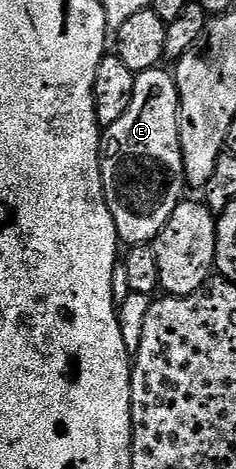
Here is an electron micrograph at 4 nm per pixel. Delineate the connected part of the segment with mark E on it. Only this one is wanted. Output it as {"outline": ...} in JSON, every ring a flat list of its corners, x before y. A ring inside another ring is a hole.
{"outline":[[150,68,148,71,139,72,134,77,132,102,129,103,128,110,124,112,123,117,113,124,110,129,110,135,114,144,110,150,112,155,101,159,102,185,105,188,104,197,106,204,109,206,109,213,112,214,113,221,116,224,117,234,121,243,126,246,147,245,156,239,157,235,162,231,167,220,169,220,174,209,177,208,180,201,183,199,182,194,186,189,185,170,183,166,183,152,180,146,179,130,178,130,178,106,177,106,177,84,174,83,174,76,171,71,164,71,164,68]]}

